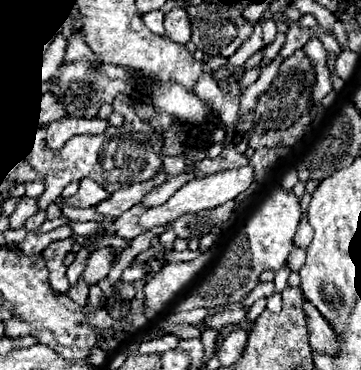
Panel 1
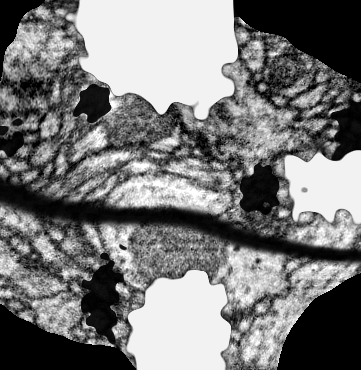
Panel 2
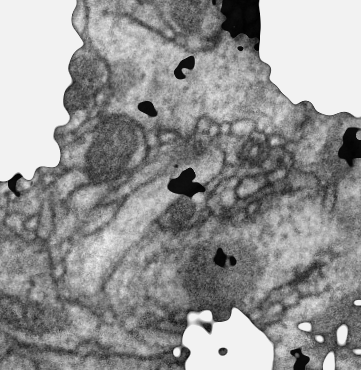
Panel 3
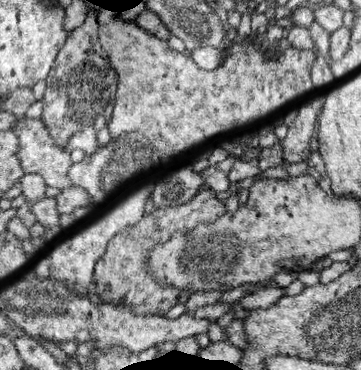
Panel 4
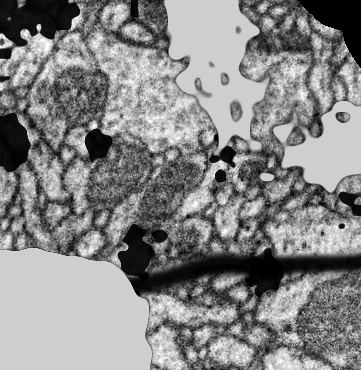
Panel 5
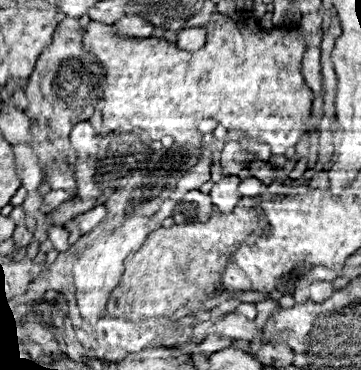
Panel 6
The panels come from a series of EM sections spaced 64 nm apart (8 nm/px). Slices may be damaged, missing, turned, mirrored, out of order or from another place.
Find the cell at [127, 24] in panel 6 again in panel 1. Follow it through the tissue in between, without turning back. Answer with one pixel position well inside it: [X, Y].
[178, 28]

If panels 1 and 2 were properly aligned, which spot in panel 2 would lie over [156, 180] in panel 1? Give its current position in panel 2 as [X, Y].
[163, 150]

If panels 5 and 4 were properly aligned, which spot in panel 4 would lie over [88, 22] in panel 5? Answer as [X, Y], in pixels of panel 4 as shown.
[98, 12]

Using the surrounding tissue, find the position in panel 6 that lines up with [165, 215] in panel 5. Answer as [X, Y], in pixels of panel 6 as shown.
[166, 188]

